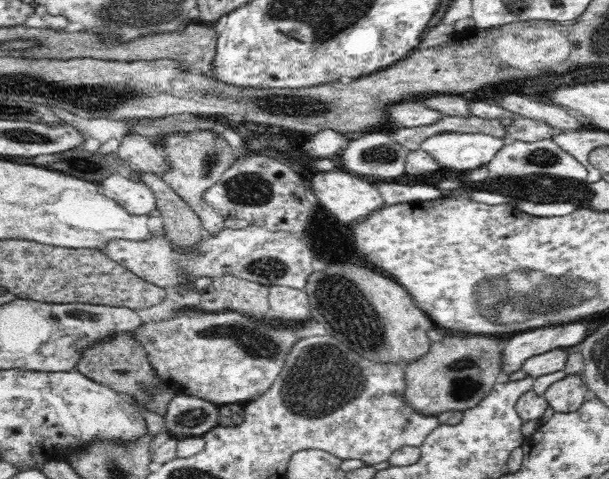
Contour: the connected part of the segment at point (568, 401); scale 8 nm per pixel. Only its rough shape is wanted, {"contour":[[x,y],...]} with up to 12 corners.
{"contour":[[566,375],[543,396],[556,413],[577,411],[589,395],[581,375]]}

